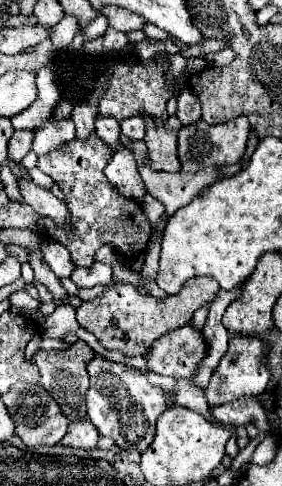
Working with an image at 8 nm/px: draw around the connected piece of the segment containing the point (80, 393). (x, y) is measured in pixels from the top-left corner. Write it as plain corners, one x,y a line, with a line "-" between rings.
76,341
68,345
66,349
38,349
32,357
32,361
40,369
40,385
56,399
56,403
62,407
62,413
72,419
84,419
86,417
86,401
84,395
88,391
88,375
86,375
86,363
94,357
94,351
88,343

